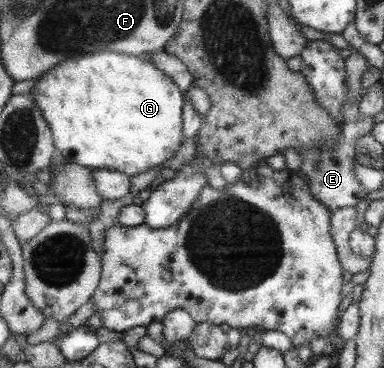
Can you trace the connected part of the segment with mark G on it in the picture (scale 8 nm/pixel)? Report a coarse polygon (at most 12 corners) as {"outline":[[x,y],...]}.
{"outline":[[141,56],[61,61],[30,95],[71,164],[132,177],[182,139]]}

